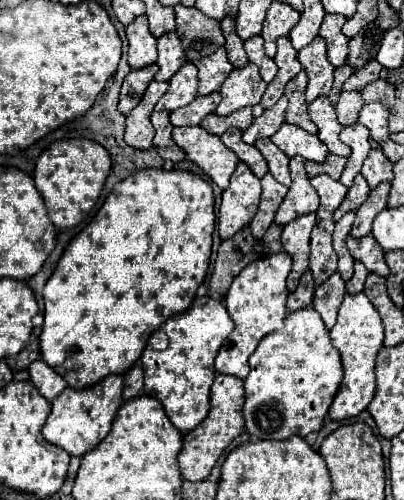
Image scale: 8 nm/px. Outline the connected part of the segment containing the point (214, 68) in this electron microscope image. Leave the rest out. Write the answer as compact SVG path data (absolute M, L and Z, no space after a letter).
M219 47L213 55L197 61L195 67L199 69L199 95L209 95L213 91L219 91L221 83L233 71L233 65L229 63L223 47Z

